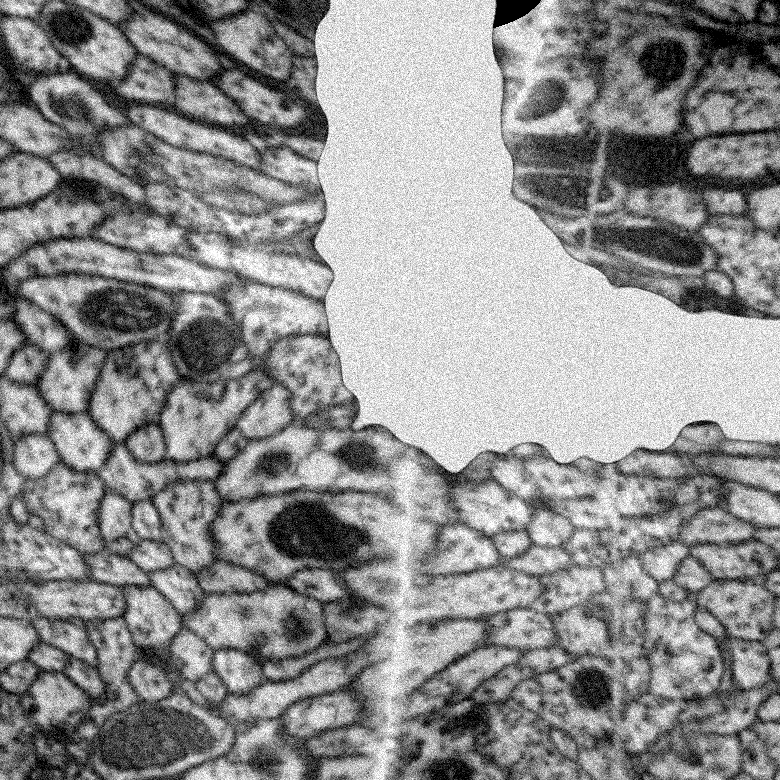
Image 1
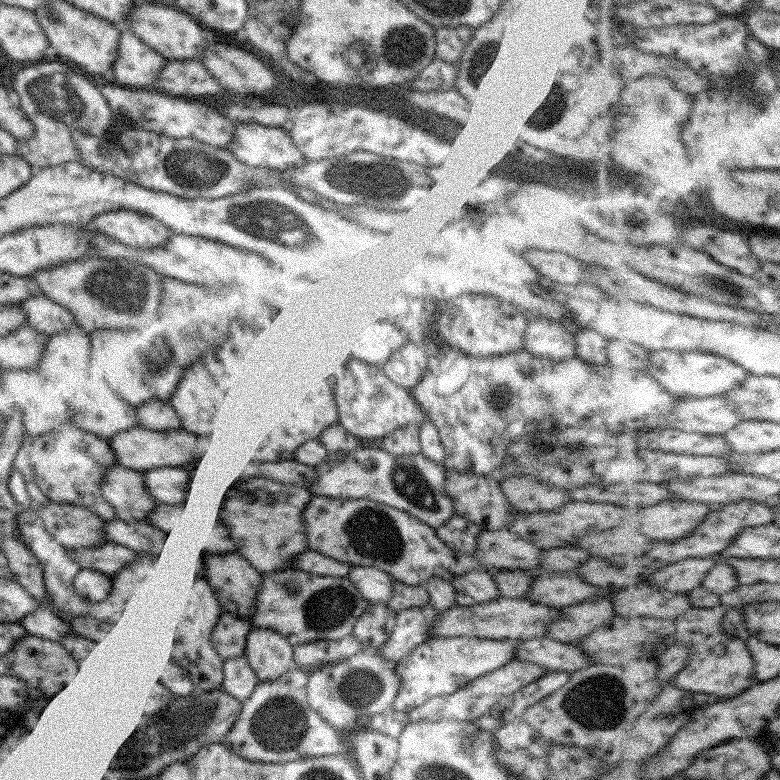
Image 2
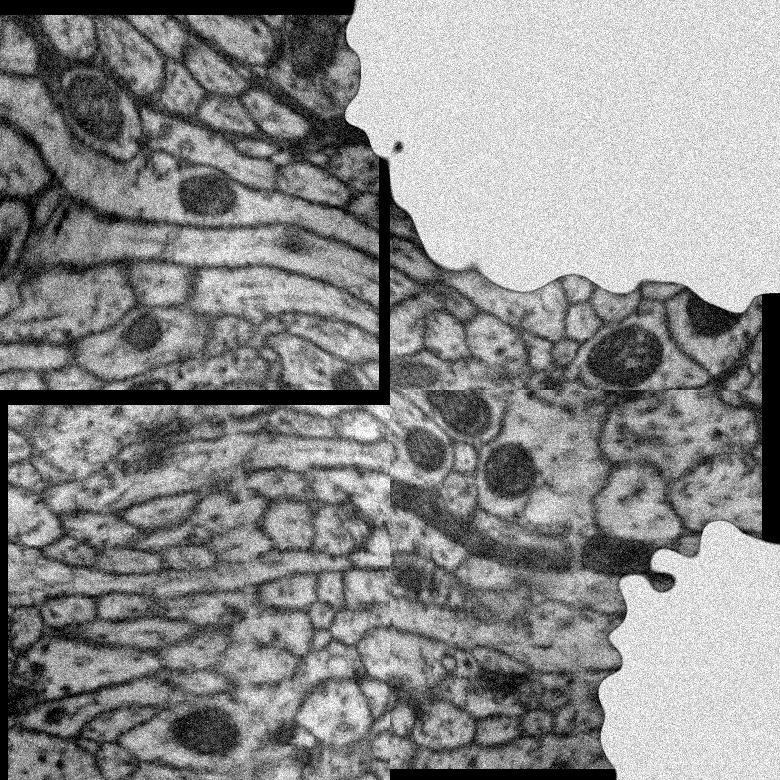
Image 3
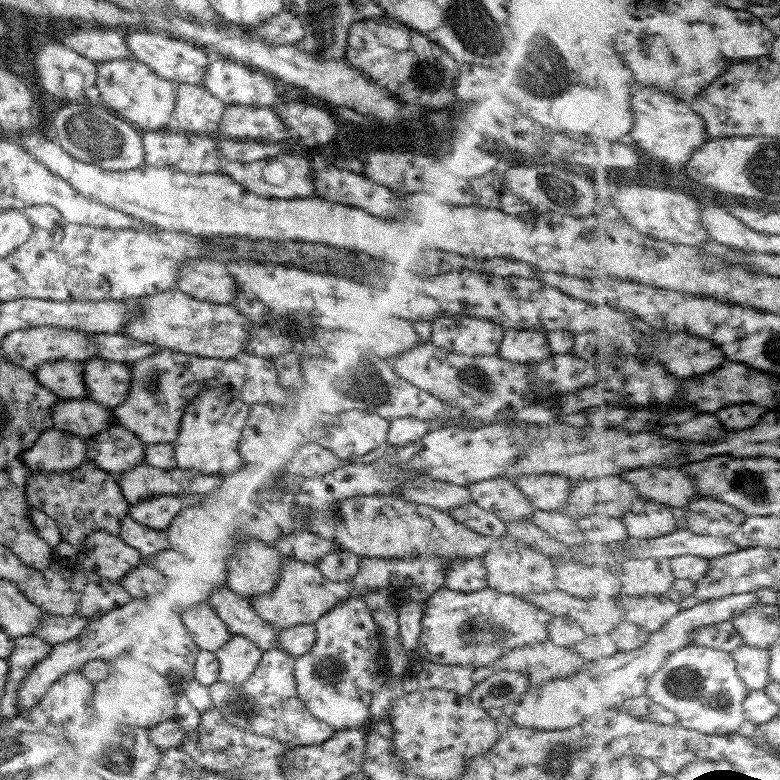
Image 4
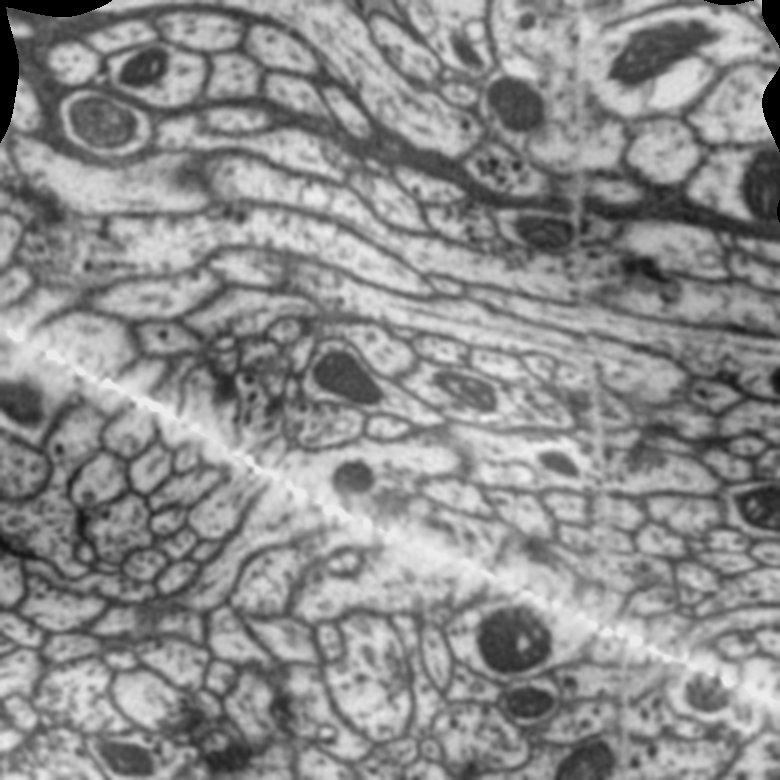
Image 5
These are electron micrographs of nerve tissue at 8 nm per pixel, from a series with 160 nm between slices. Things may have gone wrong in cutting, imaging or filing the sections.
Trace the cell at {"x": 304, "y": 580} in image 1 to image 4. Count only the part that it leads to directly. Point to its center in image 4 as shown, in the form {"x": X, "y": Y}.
{"x": 340, "y": 566}

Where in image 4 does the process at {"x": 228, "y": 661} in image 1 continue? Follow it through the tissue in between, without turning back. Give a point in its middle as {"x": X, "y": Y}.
{"x": 237, "y": 659}

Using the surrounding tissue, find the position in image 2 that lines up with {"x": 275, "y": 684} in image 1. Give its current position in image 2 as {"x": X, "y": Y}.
{"x": 301, "y": 655}

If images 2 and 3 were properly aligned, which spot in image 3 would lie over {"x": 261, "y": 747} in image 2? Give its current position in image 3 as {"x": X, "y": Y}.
{"x": 604, "y": 382}

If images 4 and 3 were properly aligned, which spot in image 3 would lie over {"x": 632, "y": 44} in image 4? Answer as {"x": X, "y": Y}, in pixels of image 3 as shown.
{"x": 612, "y": 446}

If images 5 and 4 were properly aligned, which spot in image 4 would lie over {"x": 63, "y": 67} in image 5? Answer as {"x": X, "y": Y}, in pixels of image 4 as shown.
{"x": 64, "y": 80}

